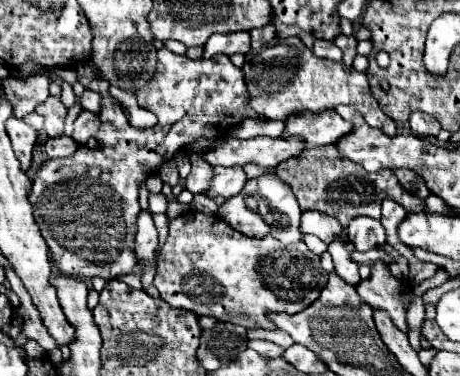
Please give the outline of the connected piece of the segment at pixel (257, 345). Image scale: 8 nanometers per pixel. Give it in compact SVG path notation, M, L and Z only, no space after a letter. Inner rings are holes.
M249 341L249 347L255 349L257 353L261 353L261 355L267 355L267 357L279 357L285 351L283 347L275 345L271 341Z

